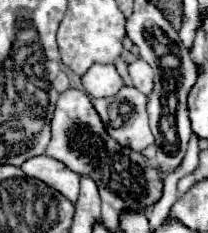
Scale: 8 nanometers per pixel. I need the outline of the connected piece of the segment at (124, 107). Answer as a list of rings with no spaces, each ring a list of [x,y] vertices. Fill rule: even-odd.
[[[124,86],[116,96],[94,100],[94,108],[108,136],[136,152],[154,144],[154,136],[148,128],[146,100],[148,98],[132,86]]]

